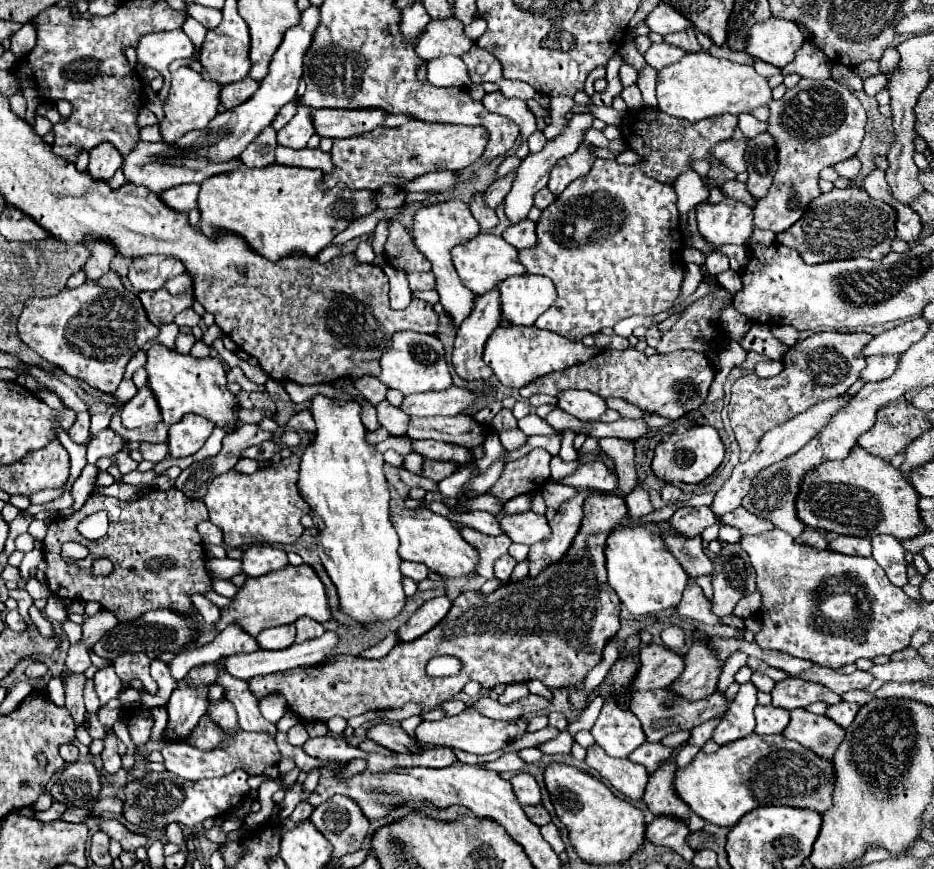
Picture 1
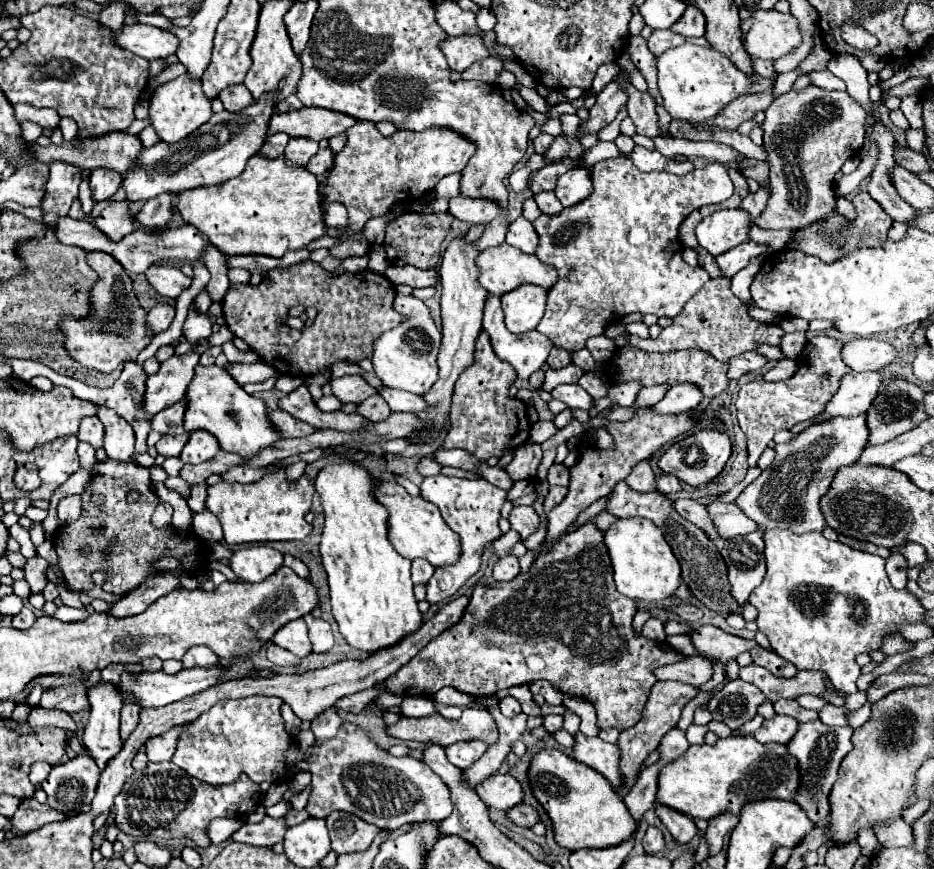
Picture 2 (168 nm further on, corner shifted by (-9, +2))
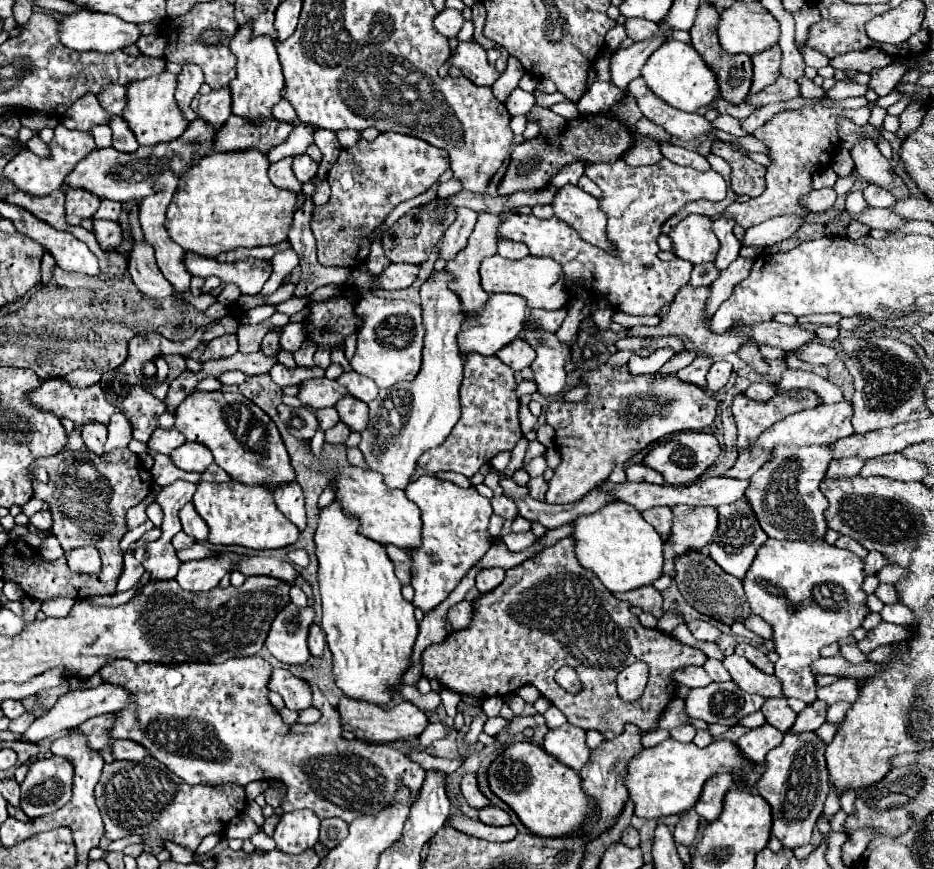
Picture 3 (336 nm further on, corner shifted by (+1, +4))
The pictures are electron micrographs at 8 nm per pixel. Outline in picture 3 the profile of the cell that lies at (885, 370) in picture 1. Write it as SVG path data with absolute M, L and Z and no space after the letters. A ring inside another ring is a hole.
M844 398L840 400L838 404L820 404L818 408L814 410L802 410L802 412L796 412L792 416L786 416L784 420L780 420L778 424L774 424L772 428L768 428L758 442L750 444L750 452L740 452L736 464L726 472L726 476L730 478L750 478L768 458L770 458L770 452L778 446L778 444L794 444L794 446L802 446L802 444L830 444L830 442L836 442L844 436L850 436L854 430L852 430L852 404Z

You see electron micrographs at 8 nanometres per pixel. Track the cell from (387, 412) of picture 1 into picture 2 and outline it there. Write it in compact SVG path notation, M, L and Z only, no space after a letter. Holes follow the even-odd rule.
M374 394L372 398L360 402L356 412L358 412L362 418L370 420L370 422L382 422L382 420L386 420L386 418L392 414L390 408L388 408L388 404L384 402L384 398L382 398L380 394Z

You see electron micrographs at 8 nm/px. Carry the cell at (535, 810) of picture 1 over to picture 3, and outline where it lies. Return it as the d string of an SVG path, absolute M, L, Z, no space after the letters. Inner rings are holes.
M486 806L480 810L480 820L484 824L490 824L490 826L508 826L512 824L510 820L510 814L502 808L496 808L496 806Z

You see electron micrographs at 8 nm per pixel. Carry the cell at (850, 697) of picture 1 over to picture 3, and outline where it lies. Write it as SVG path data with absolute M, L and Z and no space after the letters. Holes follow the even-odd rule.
M768 538L758 554L750 572L744 578L744 592L750 604L752 614L758 614L772 626L772 640L778 652L776 676L782 680L782 688L786 698L798 698L810 704L810 699L817 699L817 684L812 675L812 664L820 660L820 650L824 646L836 644L840 638L850 638L856 628L862 626L864 618L868 616L866 598L868 594L862 590L866 572L864 562L850 550L842 550L834 544L828 544L824 538L814 542L804 540L776 540Z

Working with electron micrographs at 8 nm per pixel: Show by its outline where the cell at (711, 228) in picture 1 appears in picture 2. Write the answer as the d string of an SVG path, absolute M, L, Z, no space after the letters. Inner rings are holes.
M718 210L706 216L696 226L698 244L708 250L712 256L720 256L730 248L736 248L742 242L748 242L748 212L736 210Z

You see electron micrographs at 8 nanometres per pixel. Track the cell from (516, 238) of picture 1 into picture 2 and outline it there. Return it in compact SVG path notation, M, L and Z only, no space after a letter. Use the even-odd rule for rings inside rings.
M520 216L510 224L508 234L506 234L506 244L514 246L526 254L534 254L536 246L538 246L538 234L532 228L532 224L524 216Z

